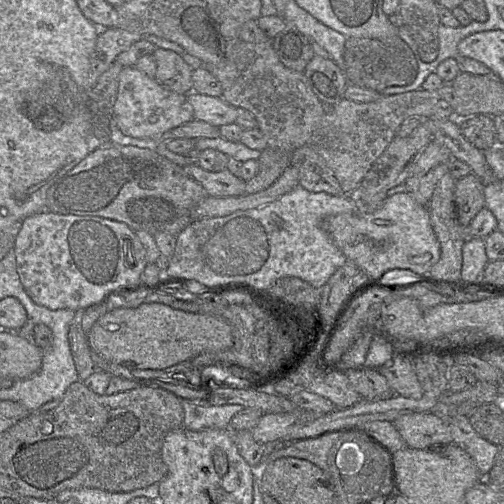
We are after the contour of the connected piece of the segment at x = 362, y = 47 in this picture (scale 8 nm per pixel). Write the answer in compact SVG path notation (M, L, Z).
M399 35L384 38L348 37L344 46L343 72L349 84L376 92L390 86L411 84L418 73L415 54Z

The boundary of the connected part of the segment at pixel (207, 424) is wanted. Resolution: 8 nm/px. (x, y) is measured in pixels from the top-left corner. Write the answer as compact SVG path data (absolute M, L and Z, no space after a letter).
M181 399L184 410L183 427L191 431L229 429L232 417L244 409L242 405L226 404L203 406L188 399Z

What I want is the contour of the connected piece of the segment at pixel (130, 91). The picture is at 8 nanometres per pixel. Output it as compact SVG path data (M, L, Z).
M135 66L123 67L112 110L114 131L118 135L146 140L160 140L167 131L194 119L187 96L159 84Z

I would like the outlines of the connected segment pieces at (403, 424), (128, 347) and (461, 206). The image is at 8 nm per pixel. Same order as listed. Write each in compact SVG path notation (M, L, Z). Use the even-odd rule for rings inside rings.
M432 412L405 414L398 417L393 424L410 448L428 449L453 443L447 421Z
M158 303L107 312L94 323L87 339L92 352L129 370L165 369L202 353L225 350L233 345L232 328L225 320Z
M472 172L455 182L454 199L459 224L467 228L474 216L485 207L484 183Z

